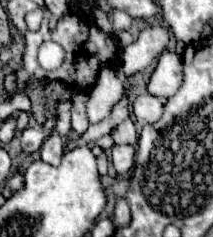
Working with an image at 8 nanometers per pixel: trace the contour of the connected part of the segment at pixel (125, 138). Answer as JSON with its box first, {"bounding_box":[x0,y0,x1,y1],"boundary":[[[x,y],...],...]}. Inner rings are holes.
{"bounding_box":[112,119,138,145],"boundary":[[[126,119],[126,121],[120,123],[118,127],[114,127],[112,135],[114,135],[116,145],[134,145],[136,139],[138,139],[138,135],[136,135],[136,127],[134,127],[132,119]]]}

